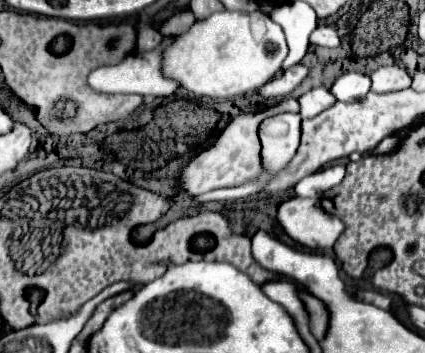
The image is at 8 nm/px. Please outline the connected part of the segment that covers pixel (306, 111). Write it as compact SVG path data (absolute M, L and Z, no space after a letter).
M319 86L319 88L311 88L309 92L305 92L299 98L299 104L301 104L301 110L299 110L301 118L313 118L319 112L327 110L331 104L335 104L335 96L325 86Z

